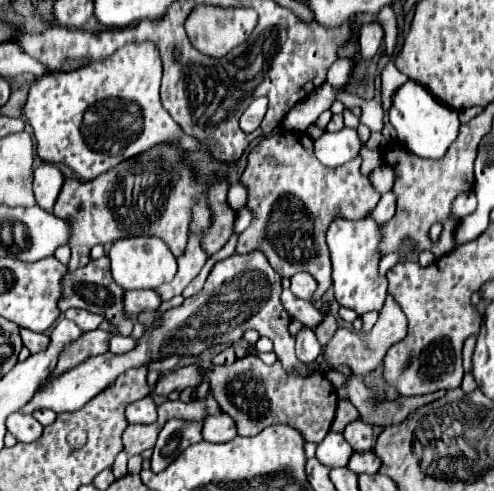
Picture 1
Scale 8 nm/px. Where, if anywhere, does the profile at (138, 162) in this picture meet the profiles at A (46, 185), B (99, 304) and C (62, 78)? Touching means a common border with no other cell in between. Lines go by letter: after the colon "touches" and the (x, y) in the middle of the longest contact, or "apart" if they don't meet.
A: touches (58, 194)
B: touches (81, 267)
C: touches (137, 155)

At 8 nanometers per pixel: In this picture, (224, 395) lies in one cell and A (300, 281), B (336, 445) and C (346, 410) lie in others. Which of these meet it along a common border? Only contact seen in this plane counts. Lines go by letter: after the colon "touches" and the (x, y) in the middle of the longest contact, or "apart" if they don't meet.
A: apart
B: touches (323, 437)
C: touches (334, 415)

